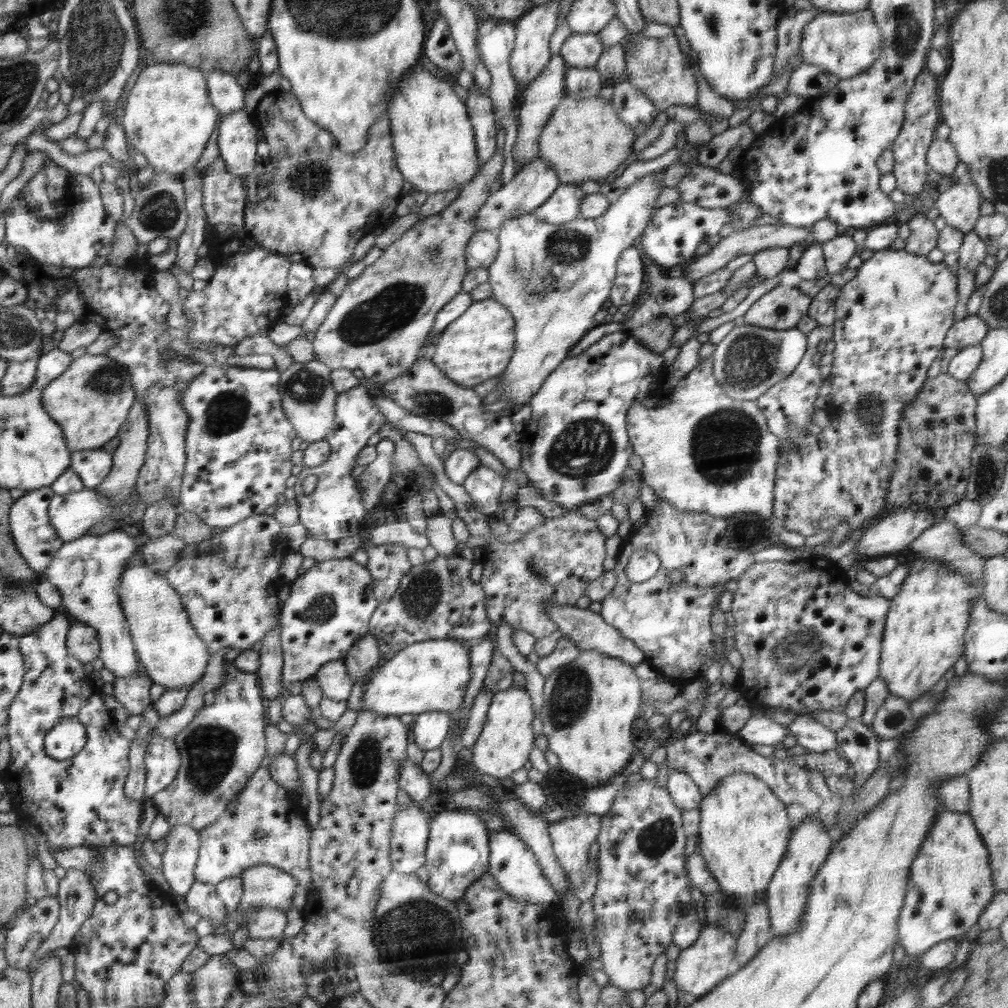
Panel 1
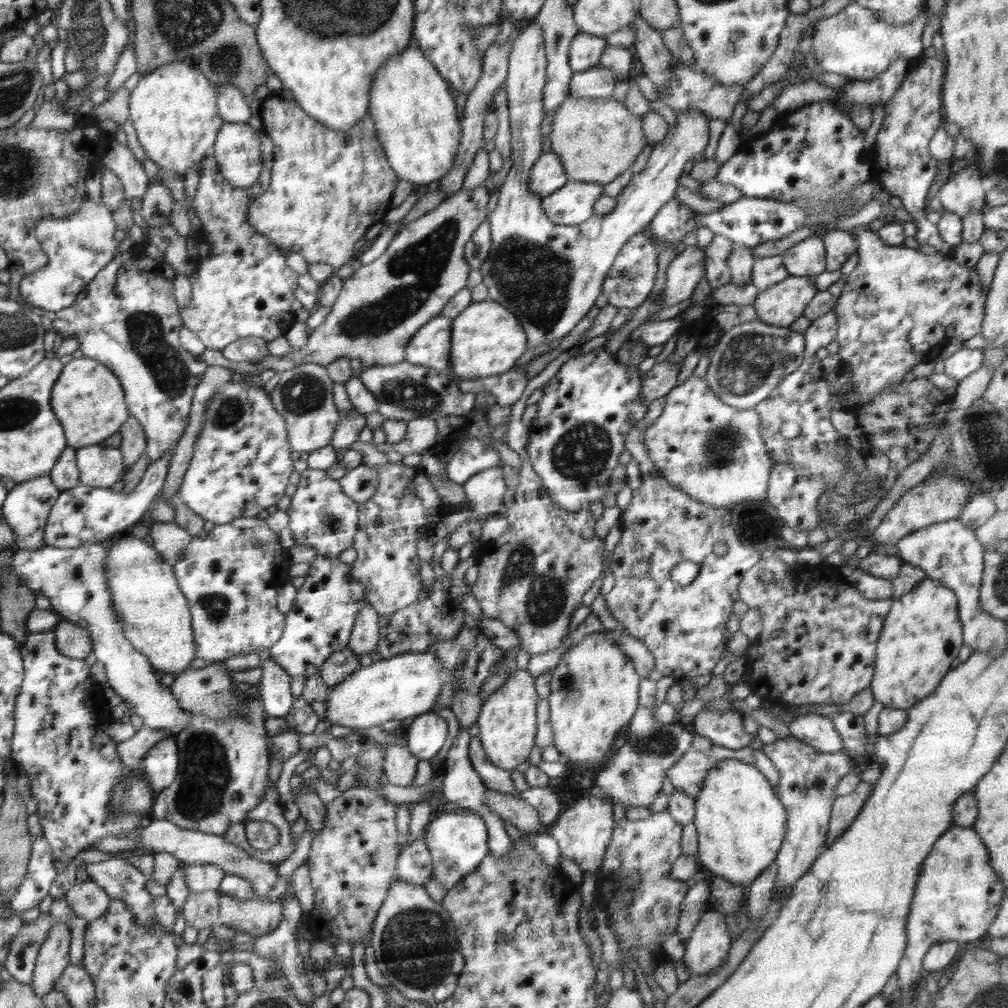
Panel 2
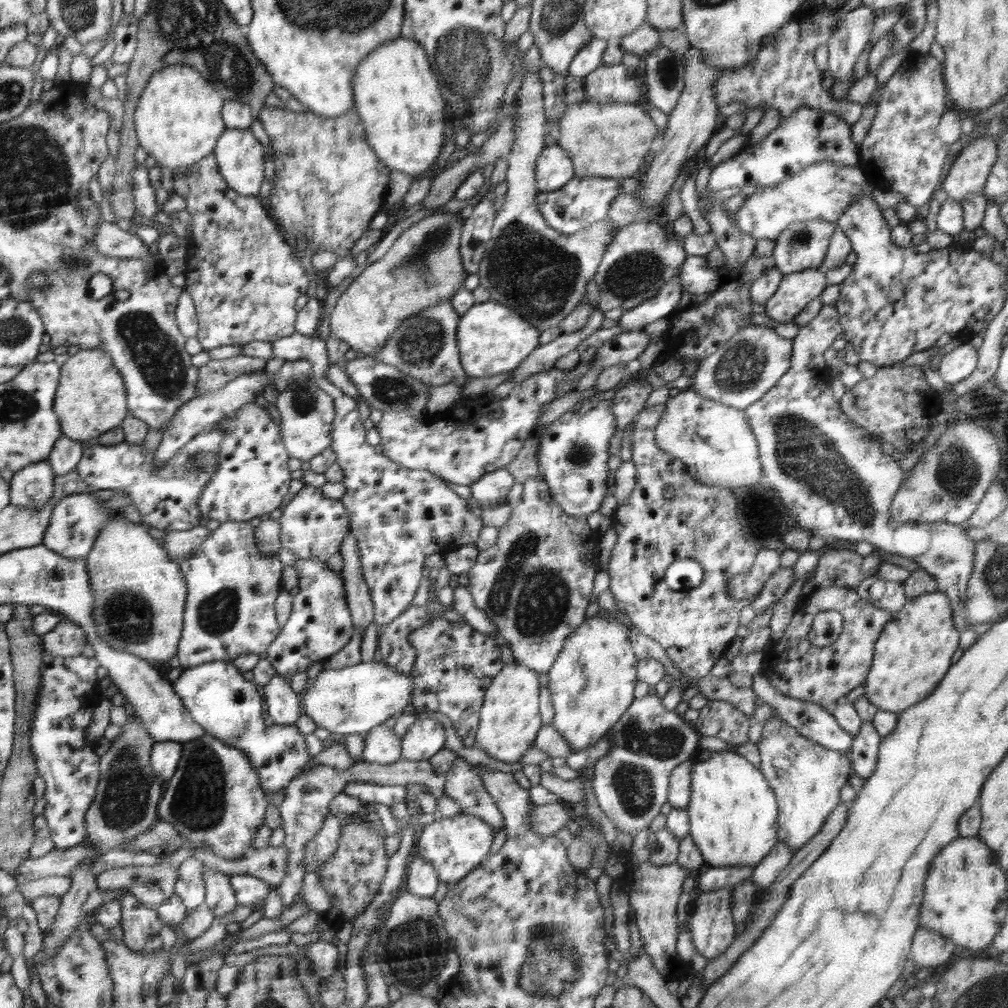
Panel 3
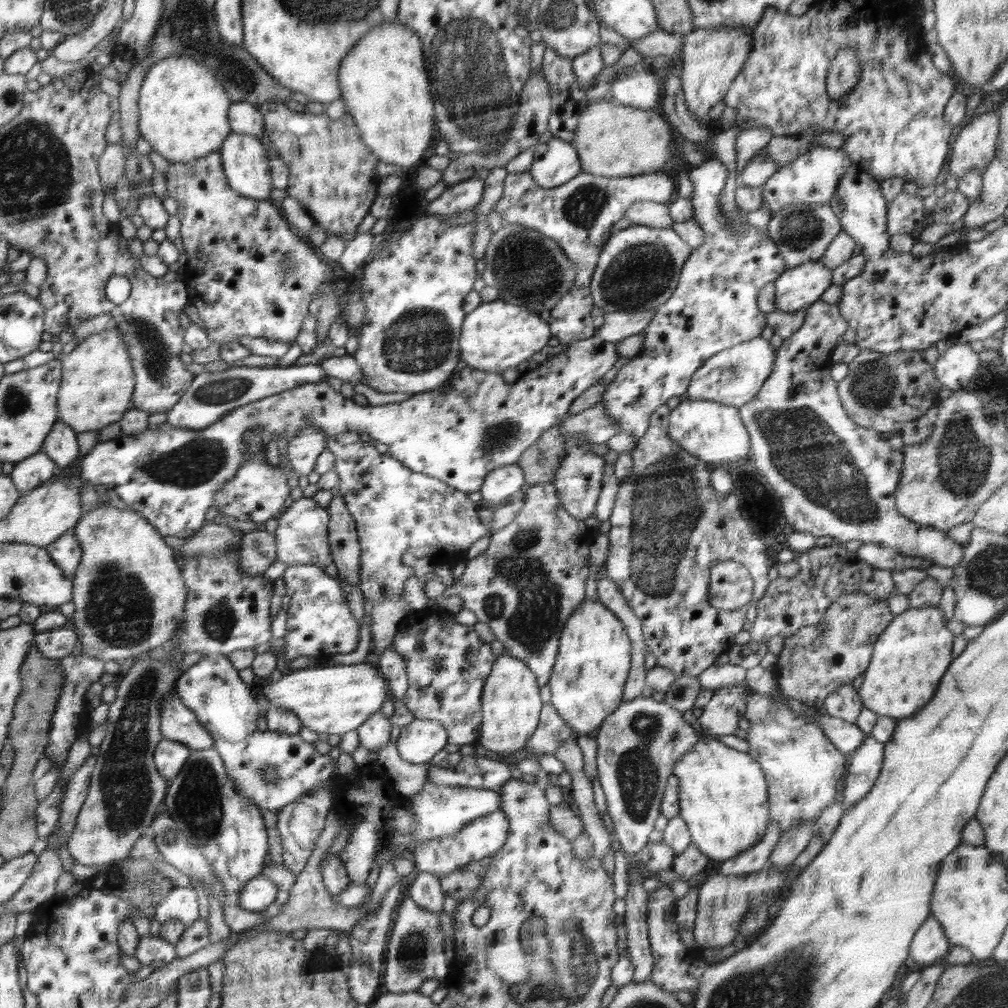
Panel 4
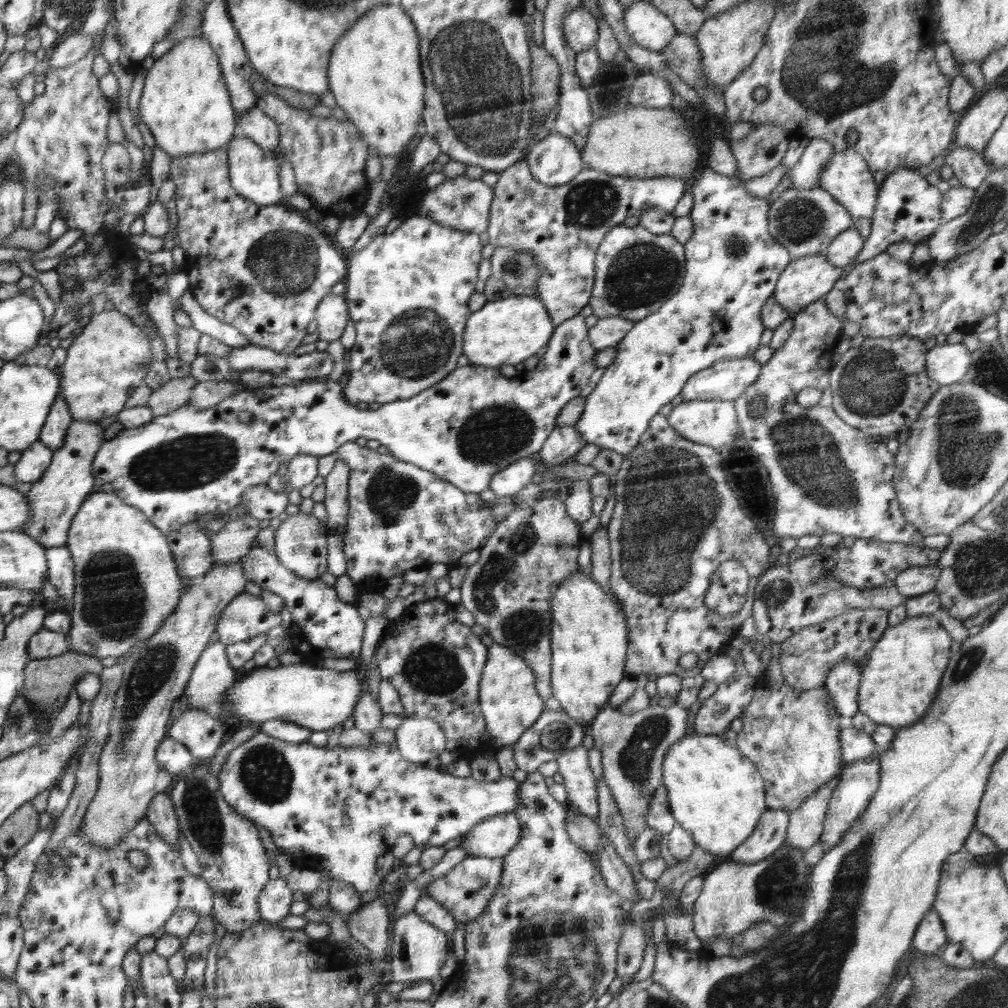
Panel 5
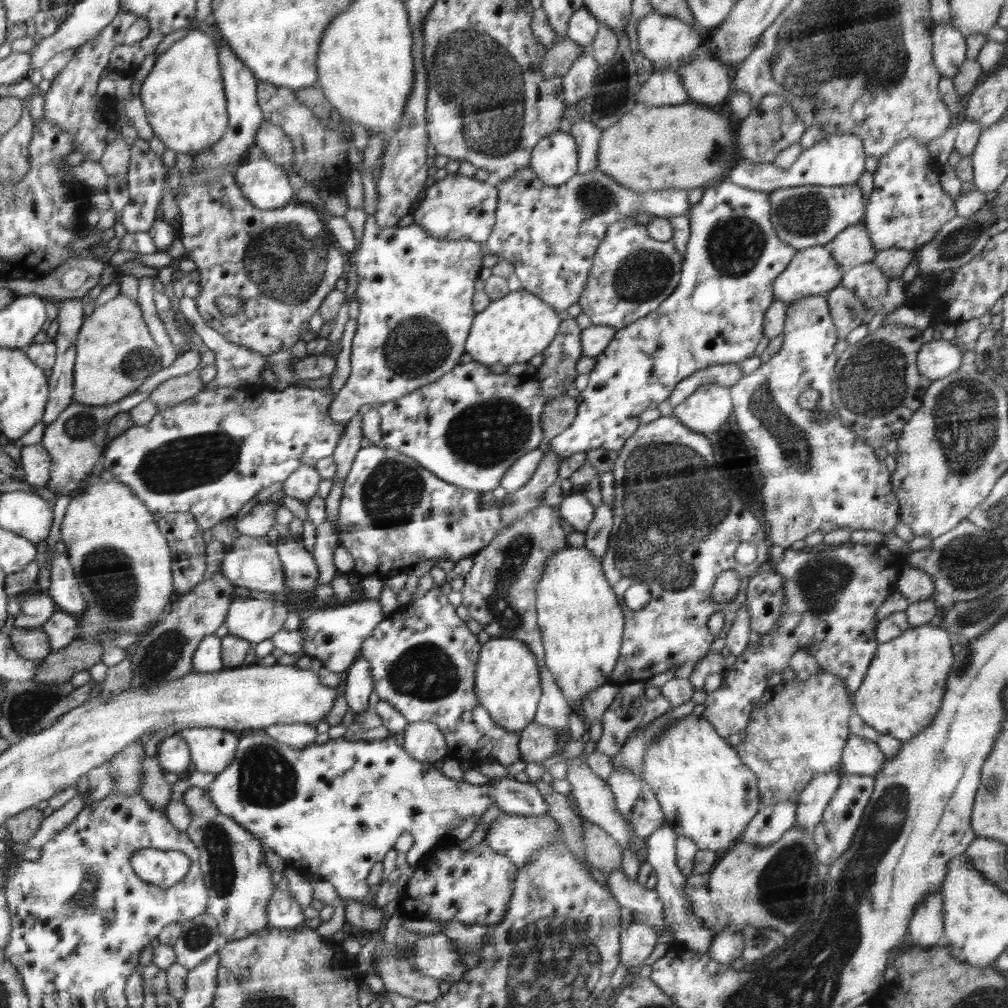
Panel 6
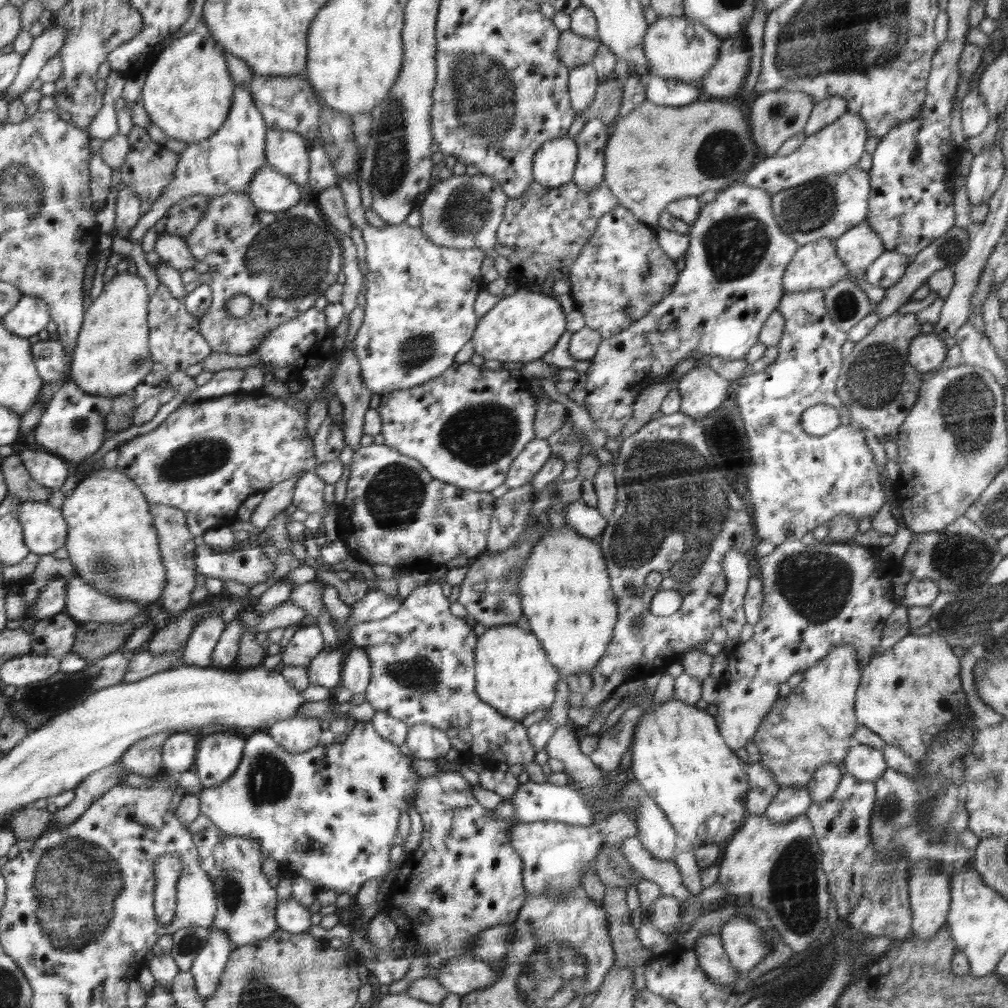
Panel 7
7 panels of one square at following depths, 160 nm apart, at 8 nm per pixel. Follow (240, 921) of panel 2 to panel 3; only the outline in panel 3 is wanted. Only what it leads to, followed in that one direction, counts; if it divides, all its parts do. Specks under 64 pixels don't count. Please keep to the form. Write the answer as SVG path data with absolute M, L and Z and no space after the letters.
M212 867L205 868L205 905L212 911L214 916L220 917L236 908L237 900L229 877L222 872L214 872Z

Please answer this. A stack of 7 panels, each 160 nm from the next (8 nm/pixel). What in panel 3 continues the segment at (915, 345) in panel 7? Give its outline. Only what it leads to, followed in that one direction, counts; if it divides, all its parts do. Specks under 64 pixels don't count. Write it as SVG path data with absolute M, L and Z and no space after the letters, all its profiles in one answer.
M965 341L950 353L946 353L935 370L944 382L955 385L974 372L977 358L976 348L969 341Z

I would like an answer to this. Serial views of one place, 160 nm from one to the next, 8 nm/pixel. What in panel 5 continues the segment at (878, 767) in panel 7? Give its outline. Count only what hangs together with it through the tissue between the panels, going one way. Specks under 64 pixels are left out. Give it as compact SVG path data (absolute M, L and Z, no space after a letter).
M840 726L838 740L841 745L841 755L845 764L875 758L878 752L870 735L858 731L858 729L844 728Z

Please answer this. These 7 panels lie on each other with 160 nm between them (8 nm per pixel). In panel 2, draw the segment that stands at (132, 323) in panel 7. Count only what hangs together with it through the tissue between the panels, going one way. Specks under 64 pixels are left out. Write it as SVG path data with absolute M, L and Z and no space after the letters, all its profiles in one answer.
M84 355L65 364L53 387L52 407L64 426L68 446L75 450L98 445L110 435L117 434L131 415L120 378L101 361Z

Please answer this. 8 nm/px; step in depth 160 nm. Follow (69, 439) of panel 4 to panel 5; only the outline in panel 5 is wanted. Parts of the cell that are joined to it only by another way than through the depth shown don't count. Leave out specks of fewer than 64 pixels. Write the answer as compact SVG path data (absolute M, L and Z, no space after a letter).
M64 398L58 399L56 403L52 404L52 408L46 417L39 441L49 445L54 451L60 448L64 444L64 437L72 419L69 406L64 402Z

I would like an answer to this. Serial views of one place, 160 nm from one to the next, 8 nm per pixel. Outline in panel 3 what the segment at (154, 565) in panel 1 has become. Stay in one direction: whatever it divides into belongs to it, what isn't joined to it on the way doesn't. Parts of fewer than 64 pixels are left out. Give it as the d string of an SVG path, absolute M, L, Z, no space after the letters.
M196 525L194 528L186 530L164 530L166 539L163 543L169 556L181 564L183 560L190 558L209 537L213 525Z

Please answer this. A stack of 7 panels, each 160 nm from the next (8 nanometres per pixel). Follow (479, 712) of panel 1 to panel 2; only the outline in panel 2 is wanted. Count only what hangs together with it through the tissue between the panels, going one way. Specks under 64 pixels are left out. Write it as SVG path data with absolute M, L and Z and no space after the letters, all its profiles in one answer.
M480 736L471 738L469 743L469 759L474 770L485 783L485 786L502 794L519 796L519 791L514 787L514 783L510 779L510 771L504 769L497 770L490 762L490 759L487 758L481 744Z

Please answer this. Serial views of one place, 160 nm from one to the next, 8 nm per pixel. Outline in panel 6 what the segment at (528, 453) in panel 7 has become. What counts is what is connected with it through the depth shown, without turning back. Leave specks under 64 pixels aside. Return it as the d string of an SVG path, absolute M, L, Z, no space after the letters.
M538 447L515 460L499 482L500 486L508 493L522 488L535 473L544 454L544 448Z

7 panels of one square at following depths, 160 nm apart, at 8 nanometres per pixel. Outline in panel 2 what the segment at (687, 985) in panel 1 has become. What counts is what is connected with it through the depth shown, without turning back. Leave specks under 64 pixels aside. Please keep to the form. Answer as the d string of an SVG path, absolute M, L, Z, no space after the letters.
M708 908L684 943L685 955L682 960L692 975L705 975L719 967L733 943L726 927L725 914Z

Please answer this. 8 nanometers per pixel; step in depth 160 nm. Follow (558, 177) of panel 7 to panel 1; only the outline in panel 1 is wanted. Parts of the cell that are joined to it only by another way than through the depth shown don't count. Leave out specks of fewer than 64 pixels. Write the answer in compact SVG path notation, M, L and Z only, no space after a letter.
M542 158L536 159L534 162L524 165L520 168L514 178L508 184L489 194L487 202L482 205L476 215L477 230L488 229L498 232L501 224L508 219L528 214L535 208L538 208L545 200L560 186L556 171L546 164Z

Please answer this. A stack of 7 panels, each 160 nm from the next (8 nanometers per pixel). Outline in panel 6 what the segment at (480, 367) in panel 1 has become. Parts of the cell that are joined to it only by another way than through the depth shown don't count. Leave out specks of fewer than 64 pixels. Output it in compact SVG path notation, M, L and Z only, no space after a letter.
M521 289L510 291L500 300L493 300L482 312L475 314L465 352L483 365L502 363L507 367L516 362L527 362L544 352L554 340L562 315L534 293Z

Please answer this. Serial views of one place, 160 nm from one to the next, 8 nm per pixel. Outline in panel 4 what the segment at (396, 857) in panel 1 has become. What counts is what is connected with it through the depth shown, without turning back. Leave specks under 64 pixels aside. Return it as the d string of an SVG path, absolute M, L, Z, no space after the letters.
M416 872L407 889L408 896L422 908L439 913L444 904L444 893L441 889L441 878L430 872Z

